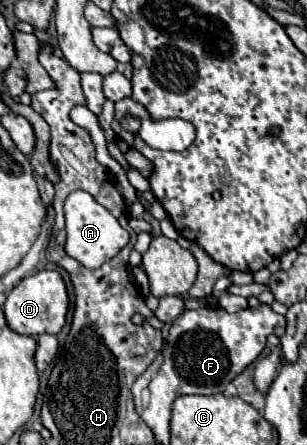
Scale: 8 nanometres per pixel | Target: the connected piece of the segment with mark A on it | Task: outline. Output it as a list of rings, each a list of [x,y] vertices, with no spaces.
[[[80,190],[72,192],[64,202],[64,216],[66,216],[66,232],[68,232],[66,252],[86,268],[100,268],[104,262],[114,258],[128,244],[128,232],[90,194],[84,194]]]

